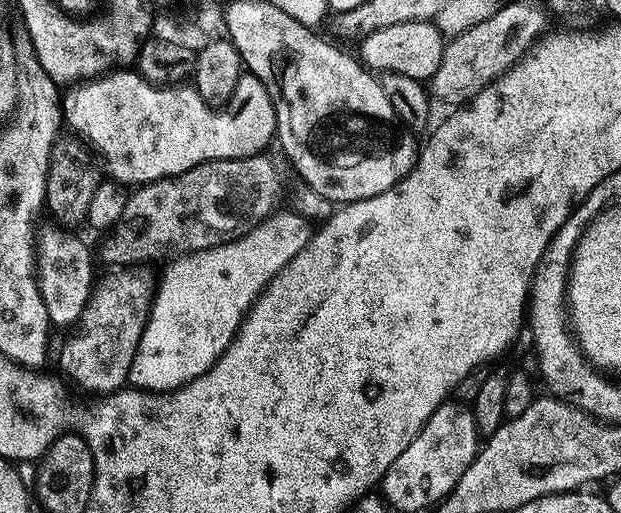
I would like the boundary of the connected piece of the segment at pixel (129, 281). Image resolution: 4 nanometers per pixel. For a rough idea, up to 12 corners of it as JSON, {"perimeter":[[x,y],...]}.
{"perimeter":[[132,276],[93,287],[60,368],[80,388],[119,392],[148,320]]}

